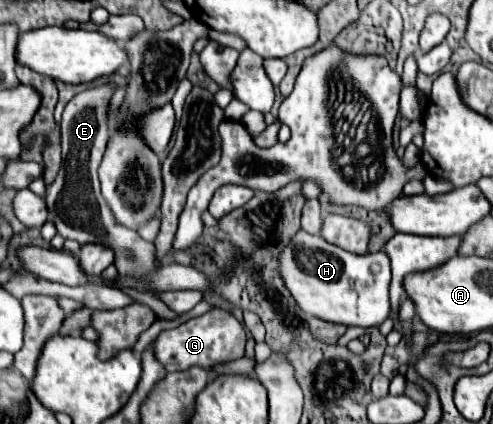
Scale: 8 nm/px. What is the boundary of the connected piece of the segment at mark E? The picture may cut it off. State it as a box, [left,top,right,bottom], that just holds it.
[46,82,160,274]

